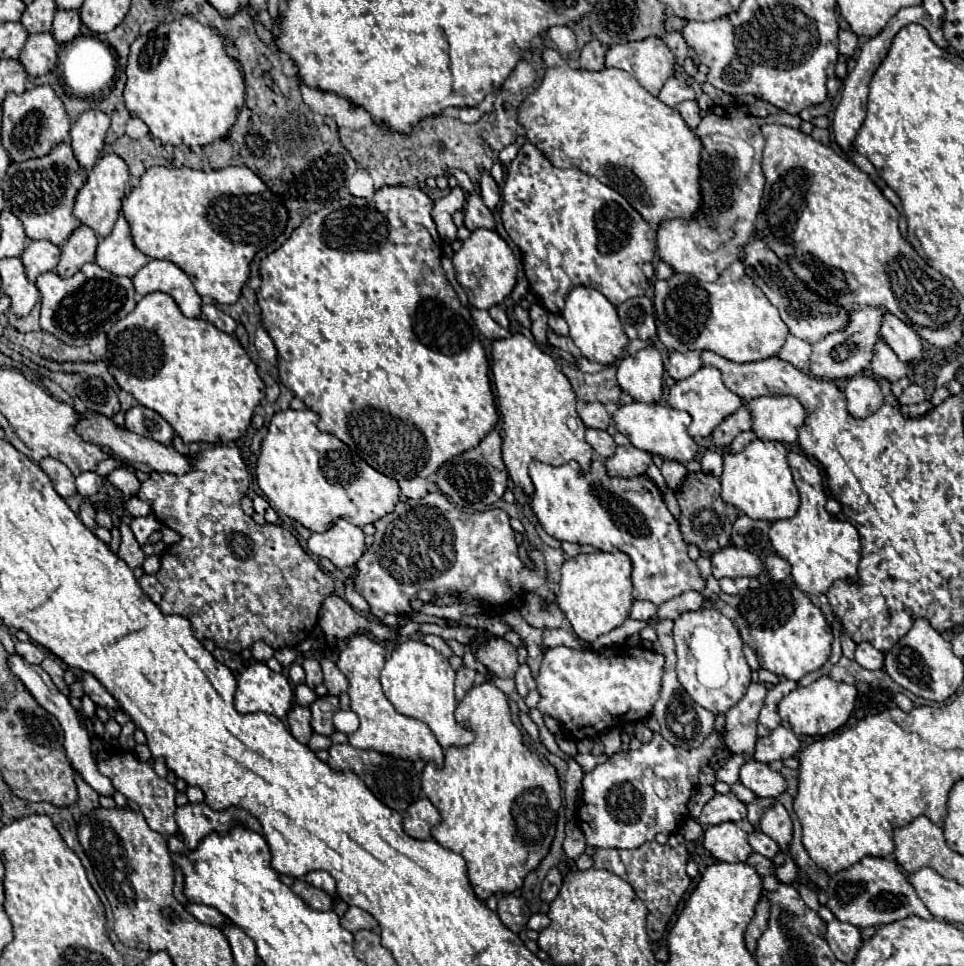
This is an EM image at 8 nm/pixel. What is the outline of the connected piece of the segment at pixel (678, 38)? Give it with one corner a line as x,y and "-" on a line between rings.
681,31
665,33
665,41
667,41
669,47
673,49
673,53
677,55
677,63
683,65
683,59
687,57
687,41
683,39
683,33
681,33

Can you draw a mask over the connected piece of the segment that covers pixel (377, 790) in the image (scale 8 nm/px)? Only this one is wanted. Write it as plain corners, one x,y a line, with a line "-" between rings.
349,743
343,745
331,745
329,747
329,767
333,771
353,771
357,773
363,783
369,787
369,791
389,809
395,809
399,813
403,813
413,801
419,799
421,793
421,779
419,773
415,769
413,761
407,759
399,759
393,755
385,755
385,753
377,753
377,751
367,751
367,749
355,749

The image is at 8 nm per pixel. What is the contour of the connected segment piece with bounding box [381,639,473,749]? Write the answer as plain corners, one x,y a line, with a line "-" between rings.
407,639
391,653
381,671
381,685
389,701
403,715
423,721
443,749
451,745
469,745
473,741
473,731
455,721
455,671
445,659
447,657
433,647
415,639

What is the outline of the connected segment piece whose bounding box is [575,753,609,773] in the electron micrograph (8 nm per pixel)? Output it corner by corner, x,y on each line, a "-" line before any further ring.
577,753
575,755
575,759
577,759
577,763
581,765
581,769
583,769
583,773
589,773
589,771
593,771
599,763
605,763
609,757
603,753
603,755
599,755
599,757
595,757
595,755
583,755
583,753

